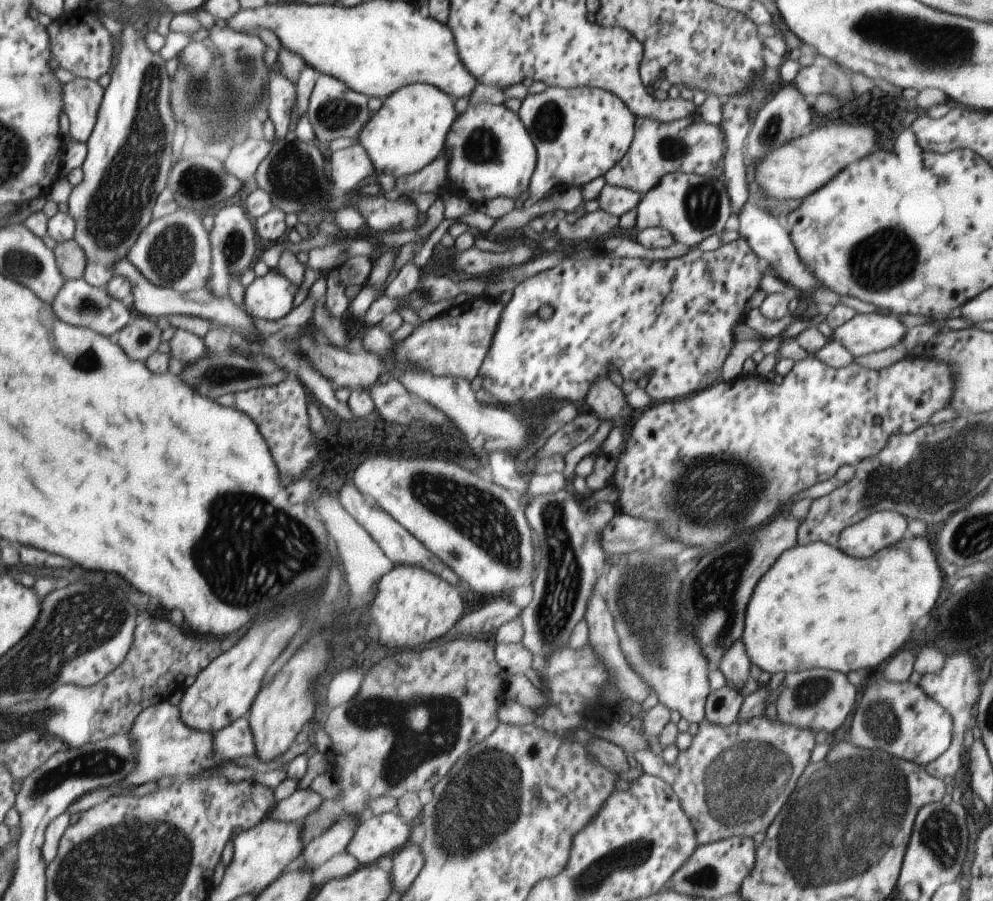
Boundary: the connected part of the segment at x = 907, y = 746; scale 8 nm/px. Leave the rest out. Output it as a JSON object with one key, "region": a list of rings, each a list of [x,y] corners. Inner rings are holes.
{"region":[[[878,680],[864,690],[864,700],[860,699],[854,712],[850,734],[853,744],[859,748],[884,750],[924,767],[948,750],[954,724],[948,709],[932,700],[919,684]]]}

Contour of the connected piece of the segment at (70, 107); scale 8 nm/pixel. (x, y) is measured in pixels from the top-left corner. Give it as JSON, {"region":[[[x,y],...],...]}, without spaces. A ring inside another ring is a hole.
{"region":[[[78,77],[78,80],[64,85],[65,112],[70,119],[73,140],[89,142],[106,96],[107,88],[94,80]]]}

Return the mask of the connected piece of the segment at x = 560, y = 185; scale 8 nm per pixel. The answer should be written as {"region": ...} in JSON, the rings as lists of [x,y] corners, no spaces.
{"region":[[[546,87],[541,93],[529,94],[521,102],[518,116],[526,126],[536,146],[536,168],[532,172],[528,191],[528,202],[538,200],[567,187],[583,187],[591,180],[603,177],[620,162],[631,148],[635,136],[637,118],[625,101],[615,93],[596,87],[562,88]]]}

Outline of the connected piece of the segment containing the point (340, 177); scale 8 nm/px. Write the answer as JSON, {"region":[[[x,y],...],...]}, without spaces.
{"region":[[[360,143],[333,152],[331,162],[333,180],[335,181],[336,191],[339,193],[360,189],[364,183],[371,181],[376,171],[374,165],[370,162],[370,158],[368,158],[368,154],[366,154],[366,150],[360,146]]]}

